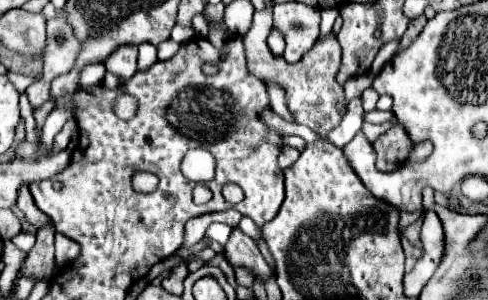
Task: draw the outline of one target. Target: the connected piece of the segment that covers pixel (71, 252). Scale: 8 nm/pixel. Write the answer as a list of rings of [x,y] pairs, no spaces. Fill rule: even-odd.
[[[57,233],[55,235],[55,259],[57,259],[57,265],[63,267],[69,261],[73,261],[77,255],[79,255],[79,245],[75,241],[67,239],[65,235]]]

